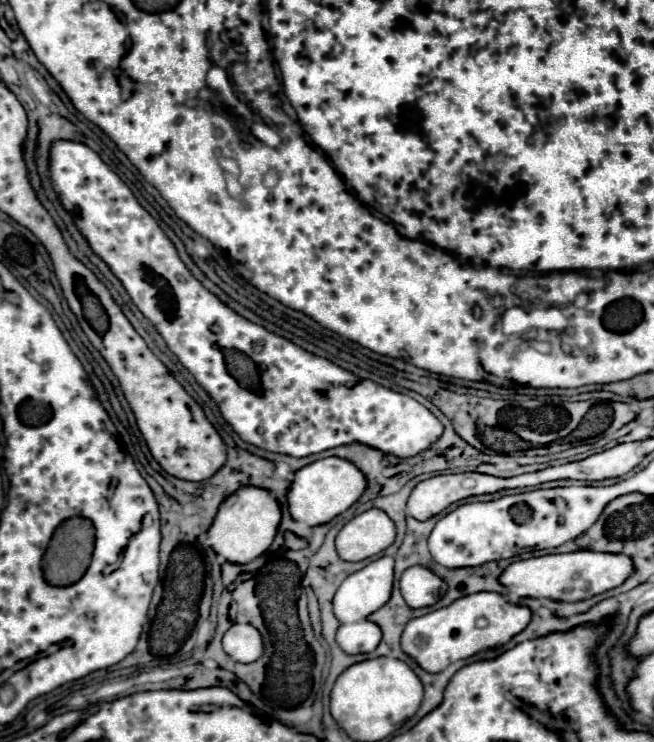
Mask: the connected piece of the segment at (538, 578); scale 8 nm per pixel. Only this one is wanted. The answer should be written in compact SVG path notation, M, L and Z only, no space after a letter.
M578 550L572 554L554 554L512 562L502 574L500 584L518 596L550 598L560 602L580 602L620 586L632 574L632 560L622 554L602 554L592 550Z

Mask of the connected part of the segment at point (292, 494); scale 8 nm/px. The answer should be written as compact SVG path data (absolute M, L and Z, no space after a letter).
M322 458L294 472L294 480L288 488L288 512L290 516L306 526L320 526L348 510L366 490L366 476L348 460Z

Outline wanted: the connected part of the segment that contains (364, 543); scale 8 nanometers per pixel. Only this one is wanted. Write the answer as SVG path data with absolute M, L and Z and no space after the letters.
M370 508L352 518L336 536L342 560L358 562L386 550L396 538L396 528L386 512Z

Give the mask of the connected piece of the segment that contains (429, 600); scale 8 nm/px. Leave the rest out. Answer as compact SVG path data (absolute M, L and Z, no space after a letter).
M412 566L400 578L400 592L410 608L424 608L436 604L446 594L446 584L428 568Z

